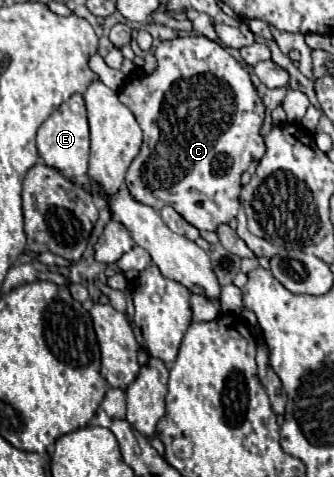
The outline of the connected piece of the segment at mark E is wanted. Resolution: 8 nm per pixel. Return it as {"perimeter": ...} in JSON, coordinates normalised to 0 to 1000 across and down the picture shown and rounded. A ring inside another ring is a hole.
{"perimeter":[[[246,197],[210,201],[204,214],[192,214],[114,273],[114,323],[120,331],[162,352],[180,352],[180,361],[246,386],[269,390],[275,398],[293,398],[293,390],[263,369],[263,314],[269,314],[269,285],[263,285],[263,252],[257,252],[257,222],[246,210]]]}

